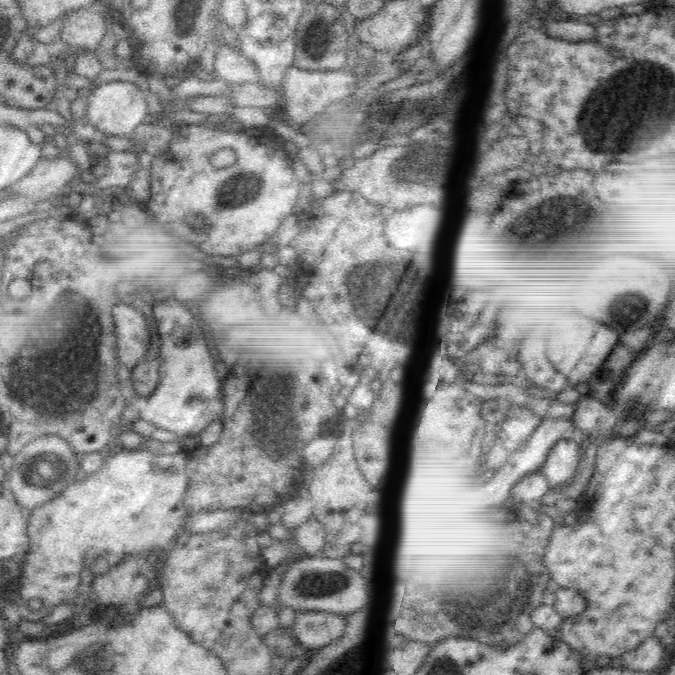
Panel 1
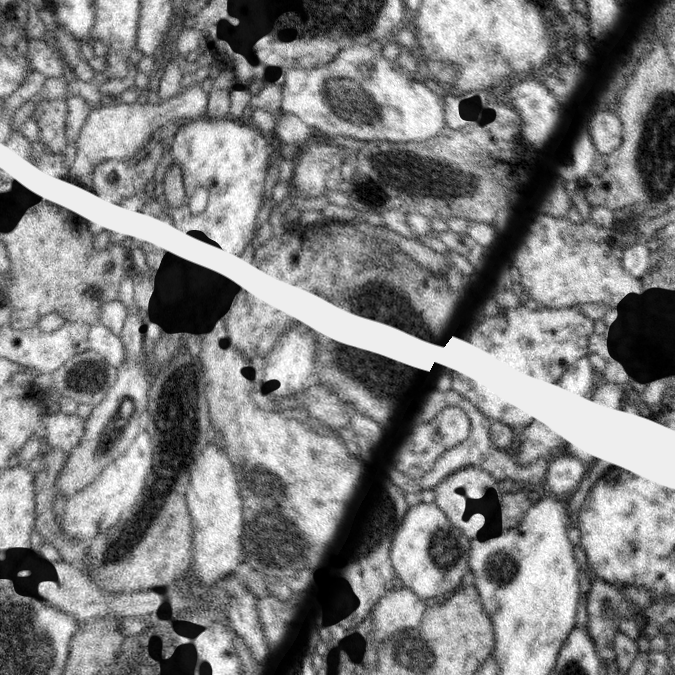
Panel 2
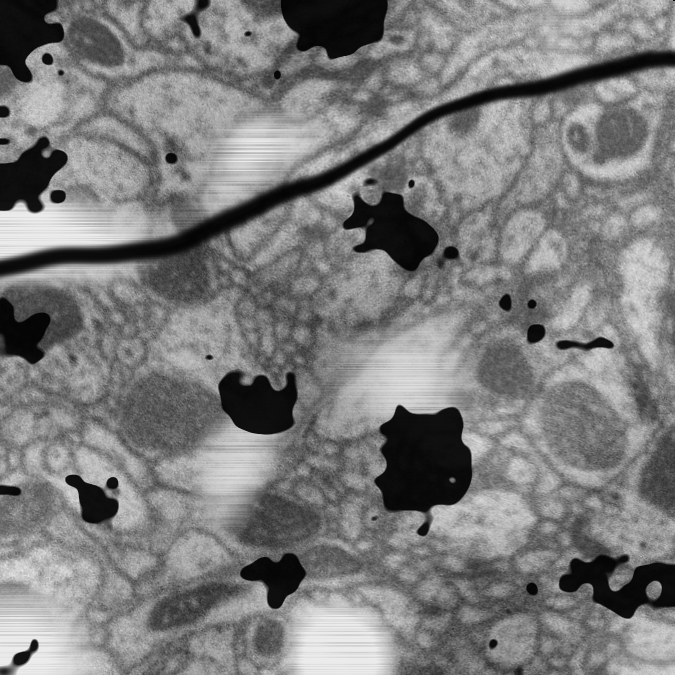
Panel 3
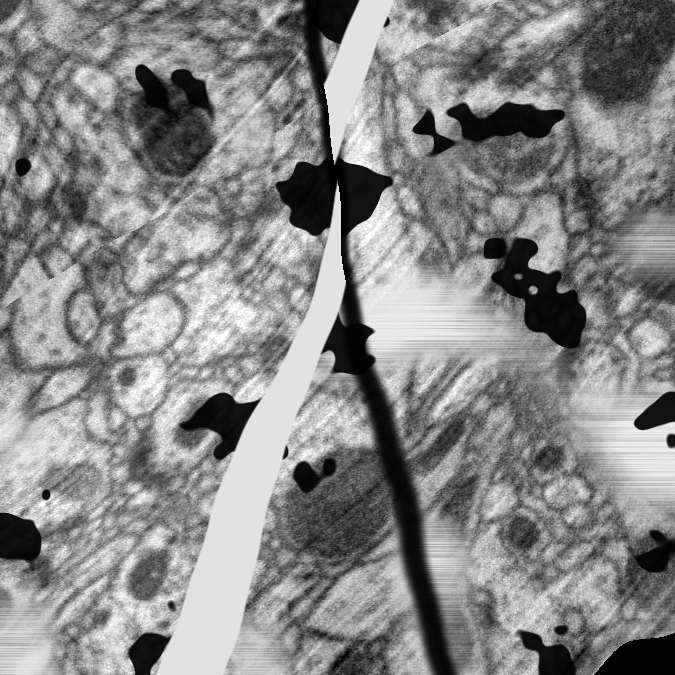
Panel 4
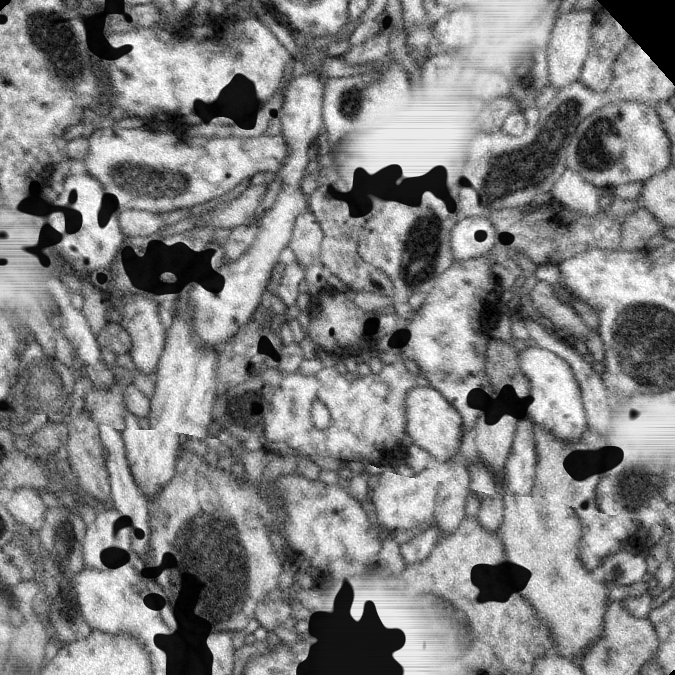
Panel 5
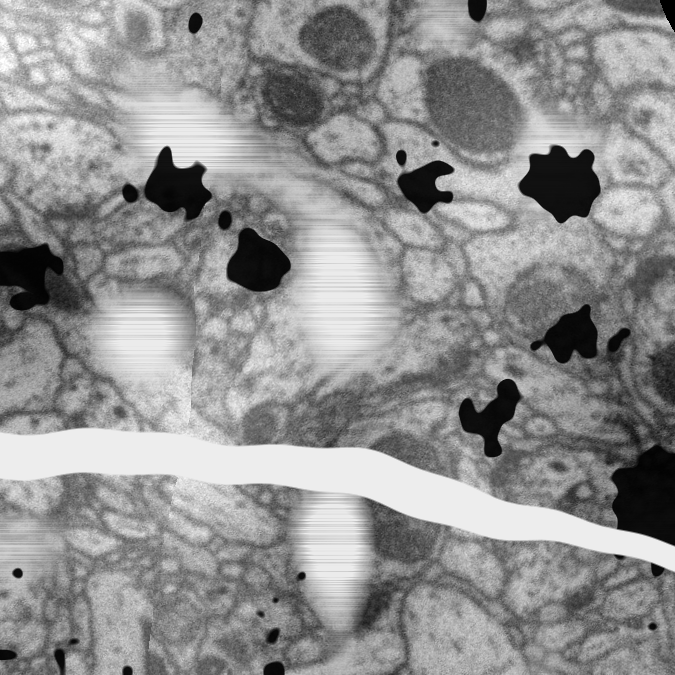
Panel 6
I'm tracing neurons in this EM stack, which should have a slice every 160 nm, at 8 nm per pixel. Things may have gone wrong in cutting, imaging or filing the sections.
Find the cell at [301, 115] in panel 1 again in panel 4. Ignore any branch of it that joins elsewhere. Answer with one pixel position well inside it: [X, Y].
[565, 489]

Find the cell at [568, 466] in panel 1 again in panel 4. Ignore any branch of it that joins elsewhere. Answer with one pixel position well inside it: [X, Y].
[83, 322]

